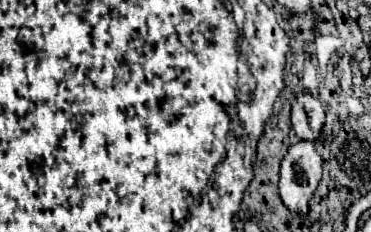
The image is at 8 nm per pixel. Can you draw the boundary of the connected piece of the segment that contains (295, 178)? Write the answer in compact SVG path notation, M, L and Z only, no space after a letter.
M296 142L288 148L280 168L280 198L296 214L306 214L314 190L322 178L322 158L312 142Z

